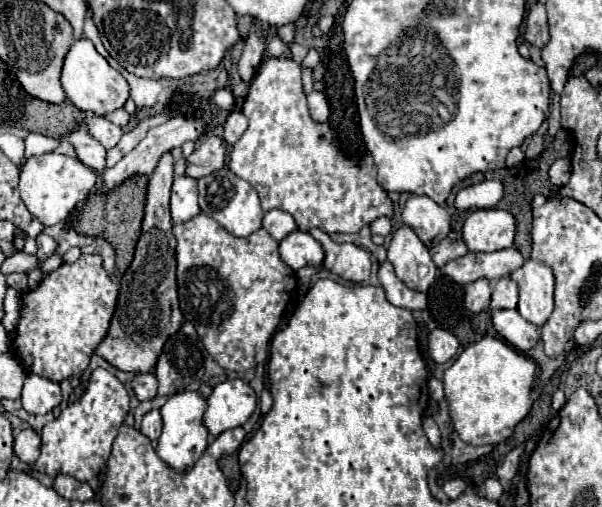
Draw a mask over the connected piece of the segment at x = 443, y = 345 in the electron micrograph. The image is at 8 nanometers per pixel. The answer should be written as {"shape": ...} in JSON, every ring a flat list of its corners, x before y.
{"shape":[[436,328,428,336,428,352,434,358,434,362,438,362,438,364,444,364,444,362,452,360,458,352,458,346,460,344,458,344,456,336,448,330]]}

